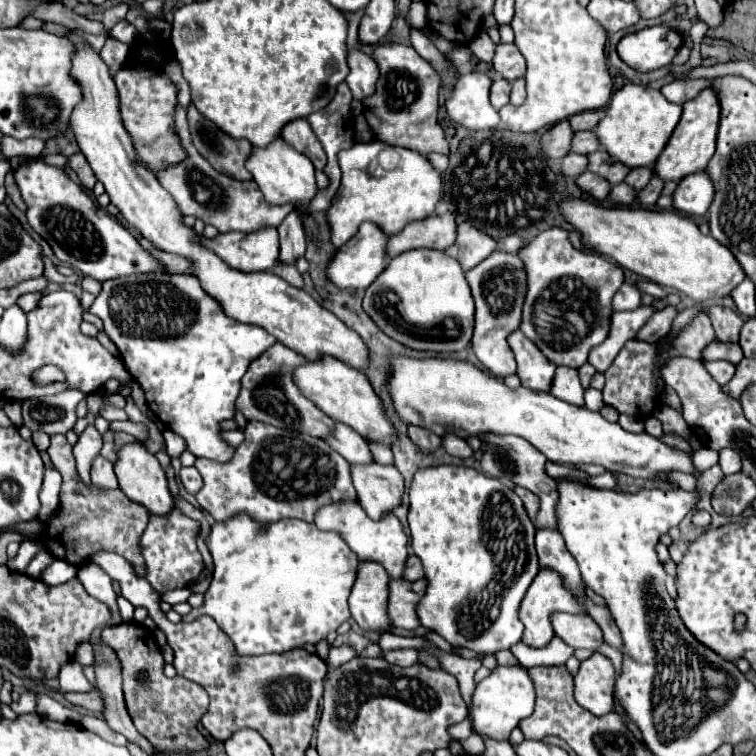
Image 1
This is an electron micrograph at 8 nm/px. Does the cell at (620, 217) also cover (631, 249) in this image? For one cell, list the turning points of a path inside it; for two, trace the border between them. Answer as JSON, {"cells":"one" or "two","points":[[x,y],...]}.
{"cells":"one","points":[[625,230],[632,242]]}

